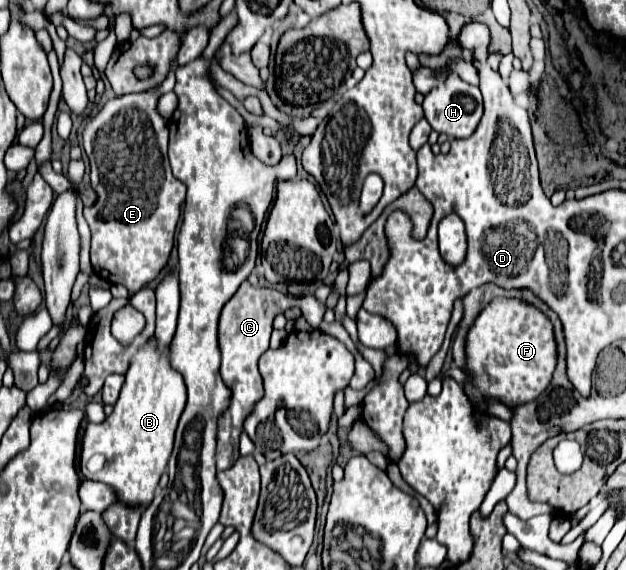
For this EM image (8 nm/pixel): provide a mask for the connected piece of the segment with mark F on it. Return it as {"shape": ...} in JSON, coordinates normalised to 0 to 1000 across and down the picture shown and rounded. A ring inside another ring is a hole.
{"shape":[[[789,523],[789,530],[780,530],[773,544],[760,554],[754,572],[744,586],[744,642],[741,642],[741,688],[748,702],[757,709],[757,716],[767,726],[780,726],[776,705],[792,702],[812,716],[831,712],[834,705],[856,702],[882,670],[882,656],[891,639],[891,607],[885,593],[885,572],[879,558],[856,540],[853,533],[831,526],[831,523]]]}

